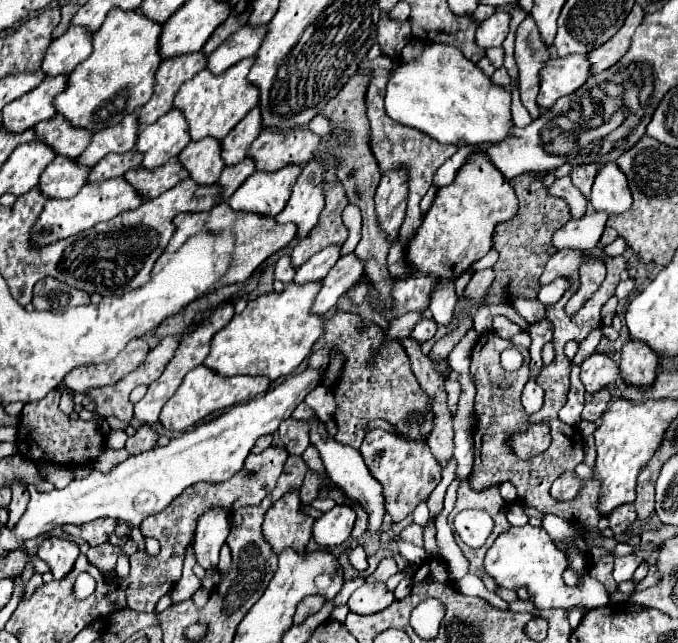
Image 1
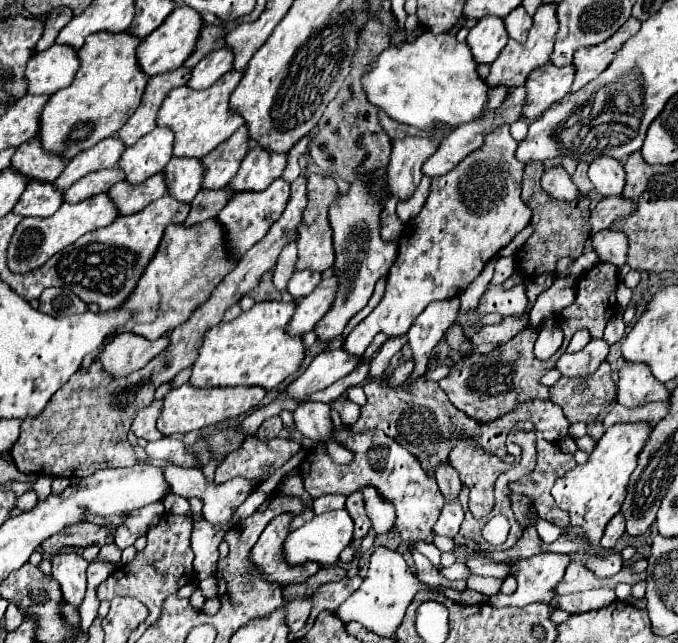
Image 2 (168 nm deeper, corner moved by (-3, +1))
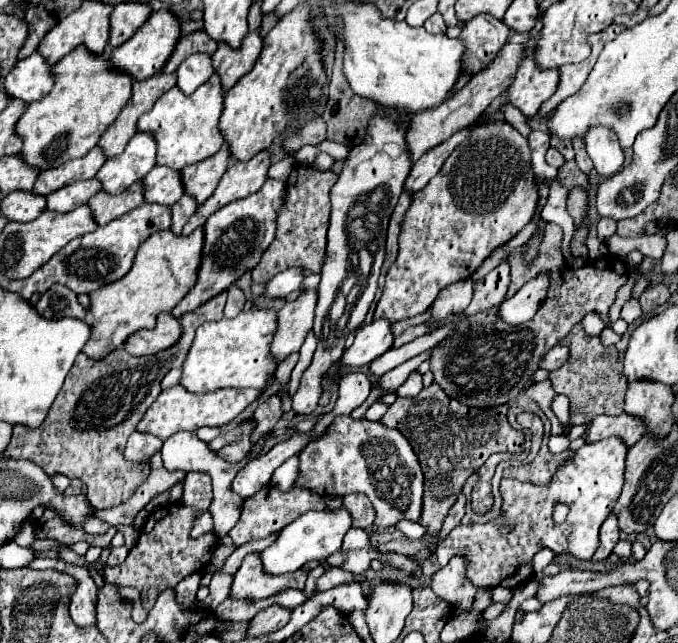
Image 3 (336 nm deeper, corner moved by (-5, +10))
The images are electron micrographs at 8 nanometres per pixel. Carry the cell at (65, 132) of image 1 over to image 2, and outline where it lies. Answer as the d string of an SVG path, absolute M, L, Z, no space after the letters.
M37 137L23 143L11 159L11 169L27 177L27 181L53 183L57 175L63 171L63 167L65 163L61 163L57 155L45 153Z

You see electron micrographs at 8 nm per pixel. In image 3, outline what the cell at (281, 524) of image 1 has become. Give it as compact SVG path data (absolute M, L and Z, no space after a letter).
M251 552L243 558L243 564L235 574L233 588L231 588L231 598L257 600L257 598L273 596L273 594L277 594L281 590L287 590L287 588L303 590L309 572L311 570L299 568L291 574L277 574L277 576L267 574L263 570L261 552Z

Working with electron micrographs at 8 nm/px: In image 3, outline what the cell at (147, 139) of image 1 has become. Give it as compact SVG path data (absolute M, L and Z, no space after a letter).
M137 132L137 134L129 140L127 148L125 148L119 156L109 158L109 160L103 164L103 168L99 170L97 178L103 182L103 190L107 190L107 192L111 192L111 194L119 194L119 192L123 192L123 190L127 190L133 182L145 178L147 172L157 164L157 162L155 162L155 154L157 154L157 150L155 150L155 136L153 136L153 134L147 134L147 132Z

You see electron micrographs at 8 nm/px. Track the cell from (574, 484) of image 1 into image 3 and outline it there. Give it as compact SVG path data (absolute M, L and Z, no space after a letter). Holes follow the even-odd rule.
M611 436L579 448L571 460L559 466L551 478L553 482L547 486L503 478L499 488L503 496L503 520L457 526L451 530L435 548L439 564L447 566L451 556L461 554L469 562L467 578L475 586L515 588L533 576L531 558L543 546L551 548L555 554L567 552L581 560L589 560L599 548L599 528L615 508L621 494L625 456L627 444L619 440L619 436ZM555 502L565 502L569 506L569 514L563 524L555 524L551 518Z

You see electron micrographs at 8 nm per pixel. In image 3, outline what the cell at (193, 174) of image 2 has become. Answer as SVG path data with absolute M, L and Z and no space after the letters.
M155 166L143 178L143 184L147 186L147 202L173 206L185 194L181 172L169 166Z

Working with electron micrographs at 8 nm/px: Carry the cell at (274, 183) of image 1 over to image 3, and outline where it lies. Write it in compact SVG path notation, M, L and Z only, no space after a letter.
M267 180L259 192L243 200L235 200L209 216L209 220L205 222L205 246L203 246L203 266L199 268L199 282L179 302L179 306L175 306L175 312L171 312L175 318L195 310L203 302L207 302L207 298L213 298L215 294L229 288L243 272L257 266L261 254L273 242L275 220L279 208L283 206L283 198L285 198L285 182Z

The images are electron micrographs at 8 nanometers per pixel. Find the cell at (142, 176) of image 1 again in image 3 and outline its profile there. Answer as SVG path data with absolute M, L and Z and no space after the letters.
M135 182L135 186L129 186L125 192L121 194L109 194L105 190L97 192L91 200L89 206L91 210L95 210L95 220L99 226L123 216L125 212L141 206L145 202L145 188L143 182Z

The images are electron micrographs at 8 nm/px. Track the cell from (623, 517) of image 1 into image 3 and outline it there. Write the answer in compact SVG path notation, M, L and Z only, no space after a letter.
M611 514L611 518L607 518L607 522L603 522L599 540L601 540L601 544L599 544L593 560L605 560L613 552L615 544L619 542L619 520L615 514Z

